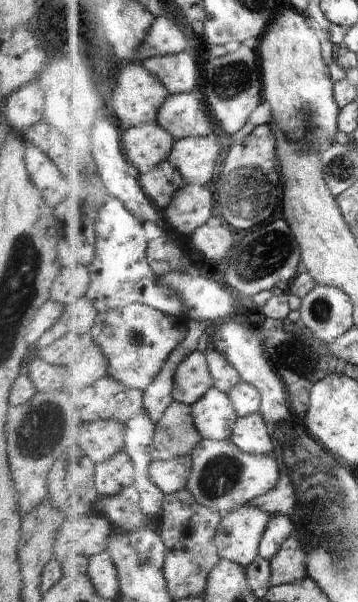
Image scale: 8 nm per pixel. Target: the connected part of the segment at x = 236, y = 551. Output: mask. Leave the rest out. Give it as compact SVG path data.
M243 506L226 513L218 529L223 559L249 567L261 554L261 544L273 517L257 506Z

